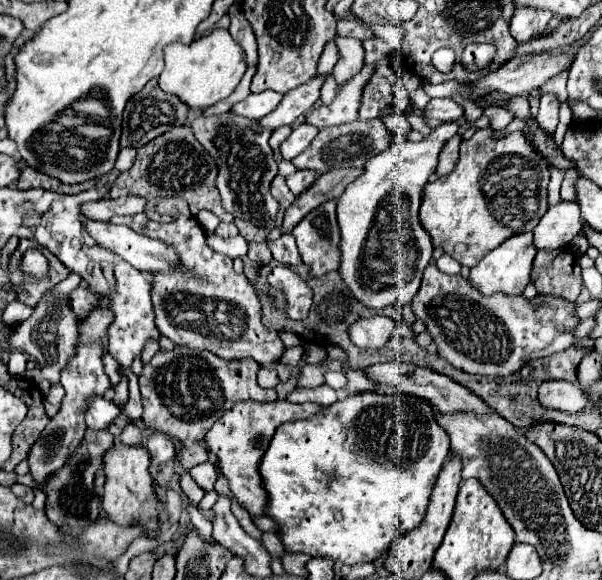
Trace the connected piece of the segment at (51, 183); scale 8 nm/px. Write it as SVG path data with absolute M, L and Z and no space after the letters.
M24 168L20 178L18 178L18 188L28 190L28 188L46 188L62 194L76 194L82 190L90 190L96 186L96 180L86 180L84 184L60 184L60 180L52 180L52 176L44 176L44 172L36 172L34 168Z

